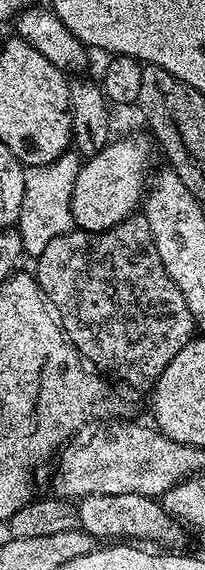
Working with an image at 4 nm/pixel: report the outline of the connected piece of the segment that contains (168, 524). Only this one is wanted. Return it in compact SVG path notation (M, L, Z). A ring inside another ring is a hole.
M111 493L86 495L77 503L77 521L80 530L86 531L97 541L141 541L162 543L162 548L177 549L185 539L186 524L173 518L152 495L139 493Z

